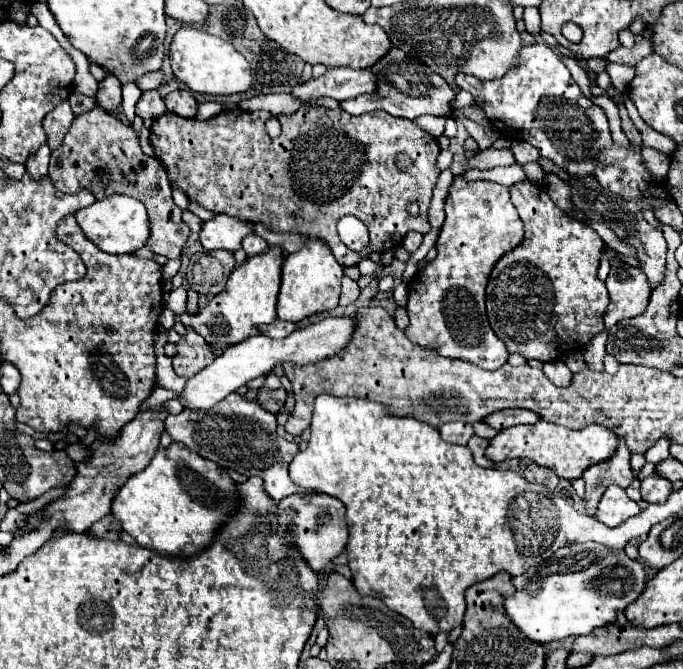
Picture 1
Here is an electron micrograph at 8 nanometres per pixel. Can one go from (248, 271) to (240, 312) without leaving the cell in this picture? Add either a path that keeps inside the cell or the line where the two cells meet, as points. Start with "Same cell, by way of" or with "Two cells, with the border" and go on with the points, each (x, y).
Same cell, by way of (250, 292)

